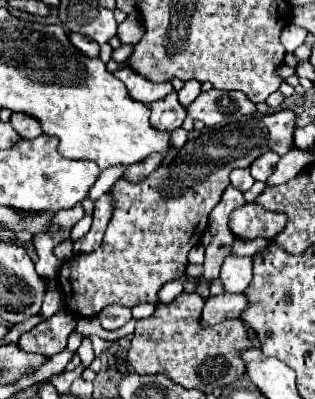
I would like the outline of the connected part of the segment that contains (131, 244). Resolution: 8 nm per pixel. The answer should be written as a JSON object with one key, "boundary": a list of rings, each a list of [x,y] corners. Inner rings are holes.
{"boundary":[[[287,108],[263,118],[225,124],[195,140],[189,138],[169,166],[155,170],[145,180],[137,184],[117,180],[111,188],[117,204],[101,248],[91,254],[75,254],[61,266],[59,284],[67,308],[85,318],[99,314],[109,304],[127,308],[139,302],[157,304],[157,290],[165,282],[185,276],[187,254],[207,230],[209,212],[219,202],[223,188],[227,188],[229,172],[233,168],[249,168],[265,152],[287,154],[293,148],[295,118],[297,114]]]}

